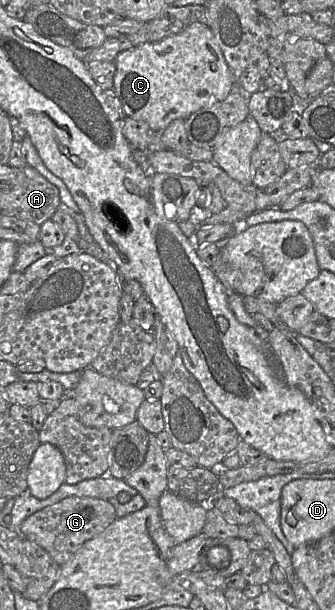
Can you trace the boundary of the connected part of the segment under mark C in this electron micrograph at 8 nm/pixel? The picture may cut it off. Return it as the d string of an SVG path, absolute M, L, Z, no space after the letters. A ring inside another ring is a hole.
M199 22L159 42L145 42L124 50L117 55L115 63L114 93L126 116L147 122L154 132L162 132L171 122L186 120L193 112L225 100L234 88L234 79L212 31Z

